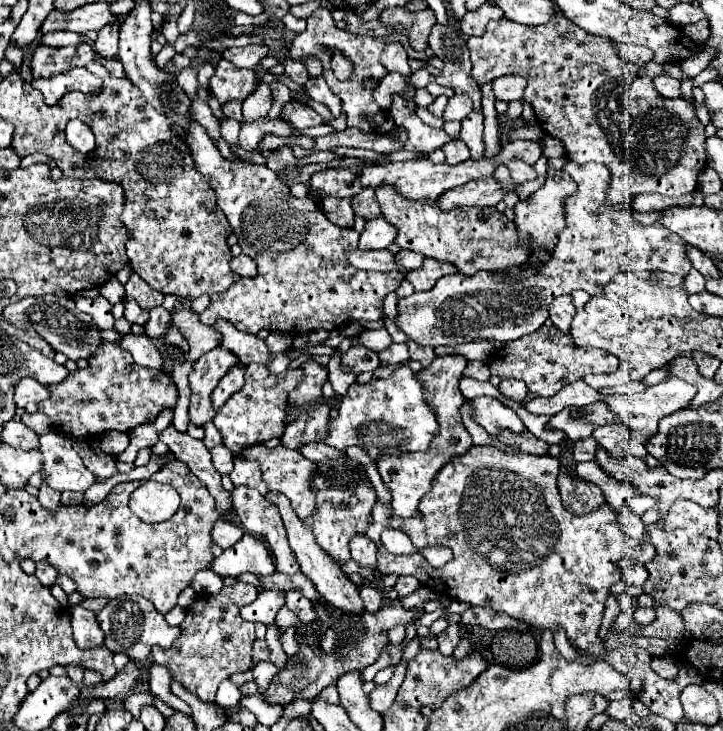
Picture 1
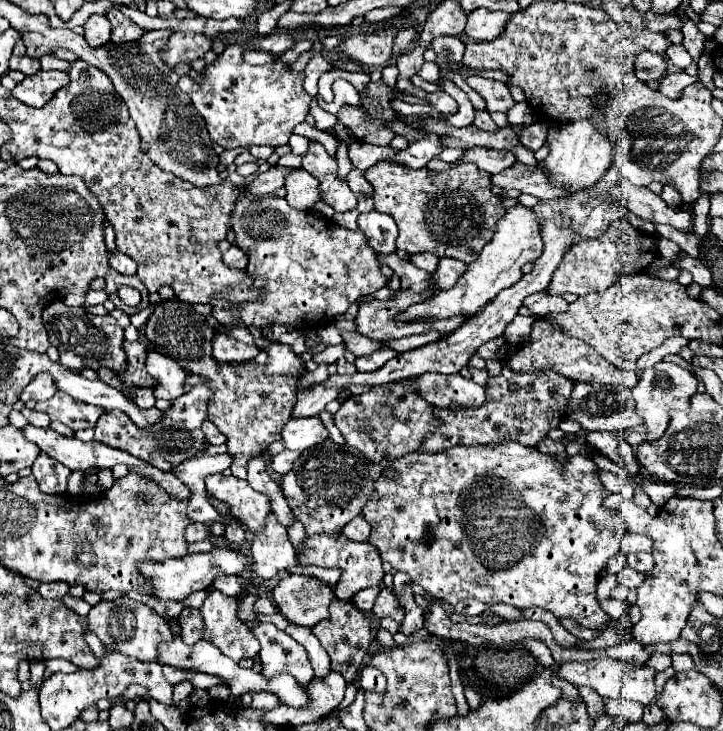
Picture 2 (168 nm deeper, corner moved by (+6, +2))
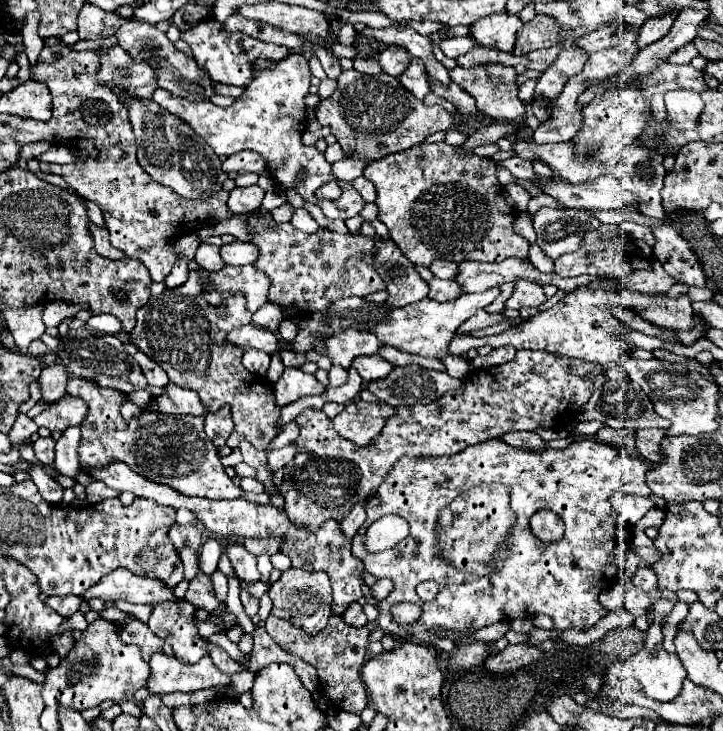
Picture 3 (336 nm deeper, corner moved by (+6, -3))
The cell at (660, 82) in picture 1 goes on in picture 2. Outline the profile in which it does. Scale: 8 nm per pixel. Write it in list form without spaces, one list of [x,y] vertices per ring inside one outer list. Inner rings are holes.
[[[679,71],[679,73],[669,73],[661,83],[659,83],[659,93],[663,93],[665,97],[673,97],[673,99],[679,99],[683,95],[683,89],[691,83],[695,83],[697,77],[693,75],[687,75],[685,71]]]

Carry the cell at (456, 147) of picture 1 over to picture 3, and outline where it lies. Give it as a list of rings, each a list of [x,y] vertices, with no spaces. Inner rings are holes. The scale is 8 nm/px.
[[[513,156],[513,158],[509,158],[509,160],[501,160],[499,166],[501,166],[501,168],[507,168],[513,176],[523,178],[523,180],[529,180],[529,178],[535,176],[535,172],[533,172],[533,168],[531,168],[531,162],[529,162],[529,160],[521,160],[521,158],[517,158],[517,156]]]

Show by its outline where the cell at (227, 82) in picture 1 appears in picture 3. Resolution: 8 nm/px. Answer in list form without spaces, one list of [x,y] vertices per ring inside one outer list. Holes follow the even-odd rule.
[[[293,52],[285,60],[279,60],[277,64],[273,64],[273,68],[269,68],[269,64],[265,64],[265,60],[257,60],[257,64],[261,64],[261,72],[257,72],[253,82],[245,86],[243,94],[239,98],[235,98],[235,102],[229,108],[221,108],[211,102],[189,102],[187,98],[173,96],[171,92],[165,92],[163,88],[155,90],[153,100],[161,108],[169,110],[171,114],[181,116],[189,126],[193,126],[193,130],[219,156],[231,156],[241,150],[259,152],[267,160],[269,172],[275,176],[277,186],[283,190],[291,188],[297,178],[297,172],[305,170],[307,178],[299,186],[299,194],[303,196],[305,202],[317,204],[327,218],[347,220],[347,218],[357,216],[361,212],[361,208],[365,206],[365,202],[359,196],[359,192],[353,188],[351,182],[339,182],[343,188],[343,194],[339,200],[323,202],[323,200],[315,198],[315,190],[323,182],[335,180],[335,176],[331,172],[331,164],[326,161],[316,146],[301,144],[301,134],[307,128],[307,124],[305,124],[305,120],[307,120],[305,98],[307,98],[309,86],[311,86],[309,84],[311,72],[309,72],[307,58],[299,52]]]

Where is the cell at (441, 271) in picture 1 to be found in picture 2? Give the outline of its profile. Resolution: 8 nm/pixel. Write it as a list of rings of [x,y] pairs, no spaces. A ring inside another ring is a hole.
[[[441,259],[437,271],[433,273],[433,279],[437,279],[439,289],[451,289],[457,285],[459,277],[467,271],[467,263],[457,259]]]

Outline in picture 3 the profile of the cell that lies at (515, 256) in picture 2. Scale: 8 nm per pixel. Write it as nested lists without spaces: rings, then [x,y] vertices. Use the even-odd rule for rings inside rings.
[[[501,286],[497,288],[489,288],[485,292],[479,294],[461,294],[457,300],[453,302],[443,302],[437,304],[429,298],[417,302],[417,304],[409,304],[405,308],[393,308],[389,304],[369,304],[363,298],[351,296],[345,300],[337,300],[331,308],[327,308],[325,312],[315,312],[309,318],[305,318],[303,322],[299,322],[299,334],[295,338],[295,344],[285,344],[283,348],[293,350],[293,352],[307,352],[313,348],[313,344],[317,342],[317,334],[327,334],[327,332],[337,332],[337,330],[345,330],[345,328],[361,328],[361,330],[371,330],[377,334],[377,338],[383,344],[395,346],[399,350],[405,352],[415,352],[427,358],[439,358],[443,360],[443,364],[447,366],[447,374],[453,378],[465,378],[469,372],[469,362],[465,358],[459,356],[451,356],[447,352],[447,346],[453,338],[453,332],[467,320],[471,318],[475,312],[483,310],[485,306],[489,306],[497,296],[501,294]]]

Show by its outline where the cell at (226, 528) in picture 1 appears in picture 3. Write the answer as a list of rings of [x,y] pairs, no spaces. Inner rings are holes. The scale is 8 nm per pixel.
[[[173,524],[169,530],[169,538],[179,550],[179,556],[185,564],[185,580],[193,580],[193,576],[199,572],[199,548],[203,542],[203,534],[195,526]]]

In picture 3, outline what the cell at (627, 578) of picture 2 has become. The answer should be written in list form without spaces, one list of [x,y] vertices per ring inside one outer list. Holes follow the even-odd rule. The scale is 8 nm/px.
[[[637,568],[637,572],[633,574],[631,582],[633,582],[635,588],[645,590],[645,592],[657,588],[657,576],[655,576],[655,572],[651,568]]]

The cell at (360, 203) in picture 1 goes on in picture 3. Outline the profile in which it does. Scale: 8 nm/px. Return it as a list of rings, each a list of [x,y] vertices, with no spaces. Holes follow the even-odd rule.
[[[363,176],[355,178],[355,180],[353,180],[353,186],[359,190],[359,194],[361,194],[361,198],[363,198],[365,202],[375,202],[375,200],[377,200],[375,186],[373,186],[367,178],[363,178]]]

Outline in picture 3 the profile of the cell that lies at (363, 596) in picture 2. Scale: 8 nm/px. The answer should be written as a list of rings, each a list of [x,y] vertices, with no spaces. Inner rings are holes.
[[[359,602],[357,604],[349,604],[349,608],[343,614],[343,620],[347,624],[353,624],[353,626],[365,626],[369,622],[367,616],[365,616],[365,612],[363,612],[363,606]]]

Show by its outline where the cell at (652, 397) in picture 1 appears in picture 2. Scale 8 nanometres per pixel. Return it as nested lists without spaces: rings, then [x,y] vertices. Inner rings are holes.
[[[661,361],[649,369],[643,369],[643,375],[639,377],[637,385],[633,387],[633,397],[637,401],[637,413],[643,415],[645,425],[649,429],[647,441],[655,441],[665,433],[665,429],[669,425],[669,411],[673,411],[673,409],[689,411],[691,397],[697,393],[697,383],[699,383],[697,377],[689,369],[683,369],[675,363]]]

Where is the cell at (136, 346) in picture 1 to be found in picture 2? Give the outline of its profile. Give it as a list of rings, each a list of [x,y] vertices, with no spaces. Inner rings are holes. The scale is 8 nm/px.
[[[149,351],[147,353],[147,373],[155,379],[153,395],[157,399],[177,399],[185,393],[185,377],[187,373],[167,359],[161,353]]]

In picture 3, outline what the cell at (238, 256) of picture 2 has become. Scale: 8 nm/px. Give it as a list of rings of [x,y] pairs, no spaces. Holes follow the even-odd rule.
[[[235,240],[233,244],[225,244],[221,248],[221,258],[225,264],[229,266],[245,266],[245,264],[253,264],[259,256],[259,250],[249,244],[249,242],[241,242]]]

